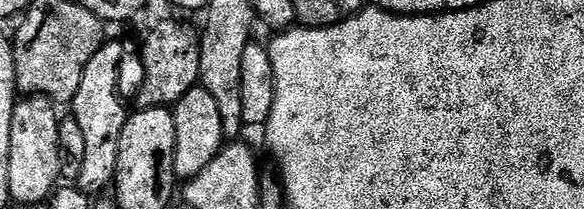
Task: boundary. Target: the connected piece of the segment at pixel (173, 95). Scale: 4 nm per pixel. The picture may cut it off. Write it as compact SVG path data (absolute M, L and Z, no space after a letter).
M173 19L155 24L141 47L141 67L145 70L145 80L137 91L136 106L172 108L192 87L198 86L200 48L201 41L196 26L188 27Z

